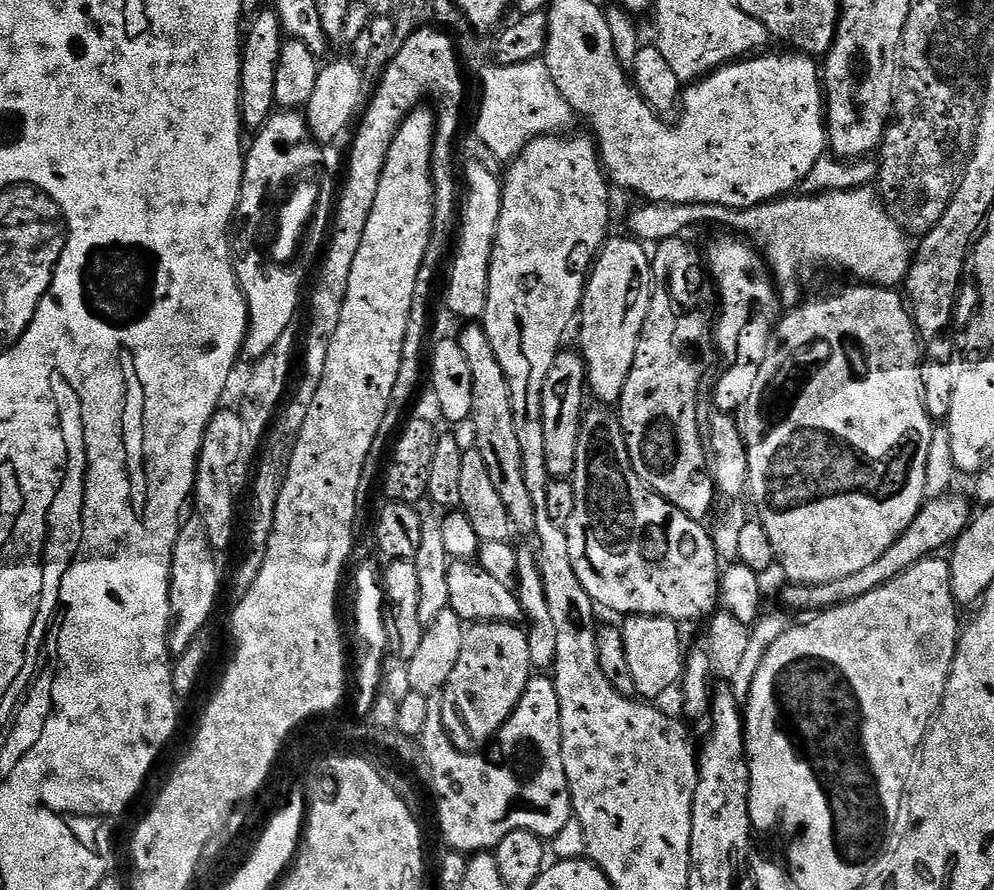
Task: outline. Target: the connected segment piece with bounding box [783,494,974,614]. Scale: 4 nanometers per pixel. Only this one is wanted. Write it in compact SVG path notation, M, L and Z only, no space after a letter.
M957 494L940 496L936 500L928 500L924 507L920 509L914 522L910 522L908 529L895 540L870 566L865 566L858 570L858 574L850 574L846 578L838 578L834 582L825 584L794 584L789 583L788 589L784 592L785 609L797 608L804 612L809 608L812 614L819 613L836 607L838 604L849 604L852 600L862 598L882 586L886 586L894 578L901 576L906 570L910 570L920 560L927 560L935 557L944 547L955 545L964 531L968 529L970 521L973 519L974 512L968 509L968 504Z

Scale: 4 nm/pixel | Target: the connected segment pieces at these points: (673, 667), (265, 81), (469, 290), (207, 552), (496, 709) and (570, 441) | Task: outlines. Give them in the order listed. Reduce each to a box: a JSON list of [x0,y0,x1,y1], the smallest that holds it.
[[623,616,686,702],[240,7,286,130],[448,163,502,322],[168,515,220,658],[442,622,534,741],[542,350,586,478]]

